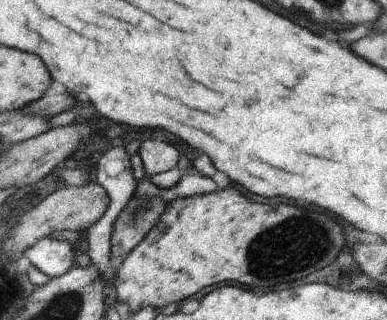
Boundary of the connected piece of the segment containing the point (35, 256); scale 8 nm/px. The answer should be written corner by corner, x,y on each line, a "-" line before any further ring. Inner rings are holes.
46,236
31,245
23,255
30,259
38,277
55,278
78,266
74,261
76,251
78,249
70,241

